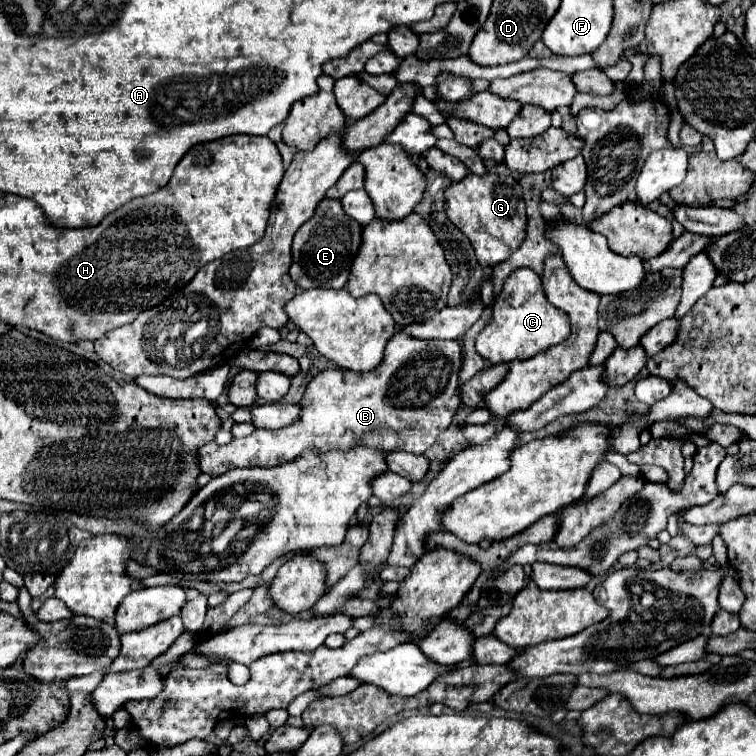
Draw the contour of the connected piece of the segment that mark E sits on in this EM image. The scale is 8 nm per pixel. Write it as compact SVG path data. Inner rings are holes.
M353 161L347 167L347 171L341 175L337 185L327 191L327 197L333 197L333 199L323 199L317 205L313 217L309 221L305 221L301 225L301 229L295 233L293 265L289 269L289 275L297 287L301 287L301 289L343 289L347 285L349 269L361 247L363 225L359 225L355 219L351 219L343 211L339 199L347 191L361 189L363 181L365 181L365 169L359 161Z

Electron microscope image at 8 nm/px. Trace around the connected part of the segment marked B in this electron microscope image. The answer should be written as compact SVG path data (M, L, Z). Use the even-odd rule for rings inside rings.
M403 329L401 331L395 331L395 335L389 339L387 347L385 347L385 357L381 361L381 365L373 371L373 373L349 373L345 369L325 369L321 371L319 375L315 375L311 379L311 383L307 385L307 391L303 395L303 401L301 401L301 421L297 425L289 425L289 427L283 427L283 429L277 429L277 431L271 431L271 429L255 429L249 437L243 437L243 439L233 439L231 443L227 445L217 445L217 443L209 443L209 445L203 445L201 447L201 453L199 453L199 461L201 461L201 471L203 473L209 473L209 475L221 475L229 469L235 469L235 467L275 467L275 465L283 465L287 461L293 461L297 457L301 457L303 451L315 451L315 453L327 453L327 451L333 451L333 449L341 449L341 451L347 451L347 449L355 449L357 445L365 445L371 447L371 449L383 449L383 451L409 451L409 453L415 453L415 455L423 455L433 443L435 439L439 437L441 431L445 431L457 409L461 407L461 401L459 401L459 371L463 367L463 351L461 351L461 345L459 341L425 341L425 339L417 339L417 337L411 337L409 333L405 333Z

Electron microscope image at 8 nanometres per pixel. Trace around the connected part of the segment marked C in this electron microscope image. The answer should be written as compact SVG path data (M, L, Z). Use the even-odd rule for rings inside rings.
M517 269L505 281L505 287L493 307L493 319L477 335L475 349L483 359L491 361L491 365L499 365L511 361L525 361L557 343L563 343L569 335L569 317L547 301L541 277L531 269Z

